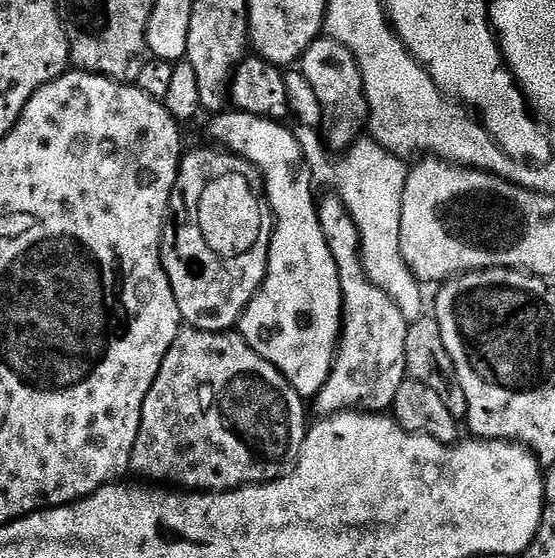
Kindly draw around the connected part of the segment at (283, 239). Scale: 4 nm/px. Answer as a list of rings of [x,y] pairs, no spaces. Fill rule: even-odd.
[[[239,111],[218,113],[209,121],[212,122],[208,125],[208,133],[216,140],[213,142],[227,149],[229,153],[245,157],[264,178],[264,192],[268,195],[268,205],[272,208],[274,218],[264,284],[240,317],[238,332],[246,339],[250,348],[258,351],[262,359],[271,363],[291,383],[297,395],[305,399],[314,399],[318,391],[322,391],[332,371],[332,362],[336,359],[340,323],[344,315],[344,300],[334,255],[330,255],[326,235],[322,235],[318,197],[312,194],[314,188],[312,172],[308,170],[304,152],[295,132],[291,128],[288,130],[287,124],[271,121],[269,117],[259,117]]]

